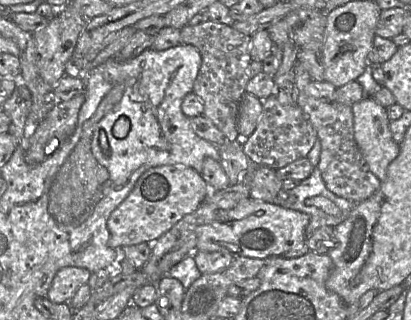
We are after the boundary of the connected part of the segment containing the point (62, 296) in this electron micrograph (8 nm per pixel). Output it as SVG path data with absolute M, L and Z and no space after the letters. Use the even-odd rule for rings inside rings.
M64 267L53 278L47 297L53 303L69 303L80 286L88 283L92 272L86 268Z

